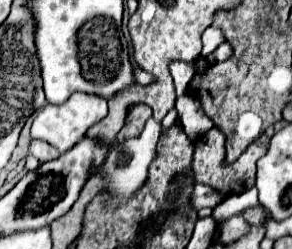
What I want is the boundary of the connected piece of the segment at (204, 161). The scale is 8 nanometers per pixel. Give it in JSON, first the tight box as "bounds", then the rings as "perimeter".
{"bounds":[190,129,266,197],"perimeter":[[[212,129],[208,133],[204,133],[202,137],[195,141],[194,157],[192,157],[192,165],[190,165],[190,173],[194,183],[208,183],[212,185],[212,189],[216,189],[222,197],[230,197],[230,195],[240,195],[248,189],[254,187],[254,175],[256,175],[256,161],[266,153],[266,145],[258,145],[252,143],[234,163],[224,165],[224,141],[222,141],[222,133],[218,129]]]}

